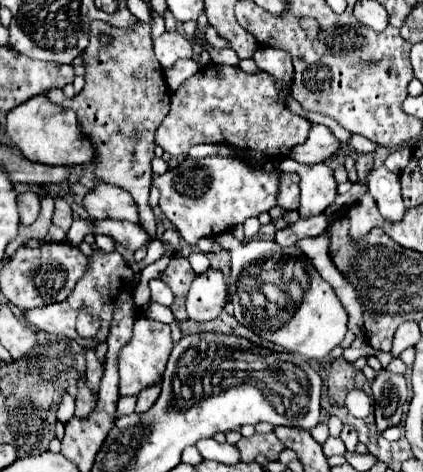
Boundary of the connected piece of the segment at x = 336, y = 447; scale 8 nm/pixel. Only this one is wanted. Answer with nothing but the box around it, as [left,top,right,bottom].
[323,436,345,456]

